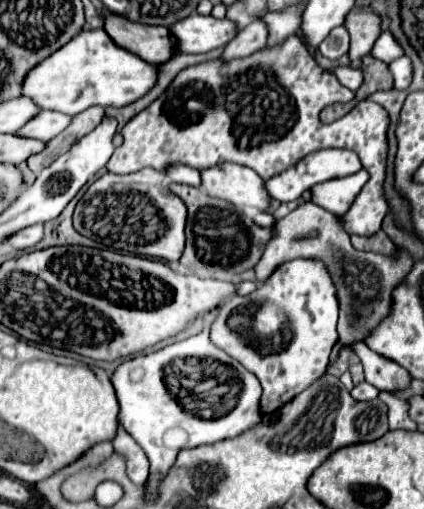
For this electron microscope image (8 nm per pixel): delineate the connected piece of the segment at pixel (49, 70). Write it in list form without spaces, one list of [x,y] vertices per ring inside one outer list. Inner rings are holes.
[[[105,29],[81,31],[67,45],[45,61],[37,63],[21,83],[21,95],[29,97],[39,109],[77,115],[87,107],[123,107],[143,97],[157,81],[157,67],[119,47]]]

